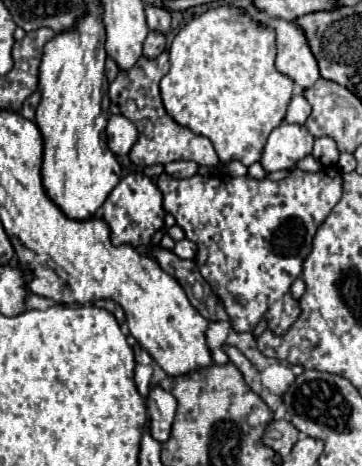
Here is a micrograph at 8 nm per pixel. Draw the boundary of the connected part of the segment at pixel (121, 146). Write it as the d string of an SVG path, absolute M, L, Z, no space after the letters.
M111 115L107 123L107 143L115 155L127 155L137 143L137 127L123 115Z

